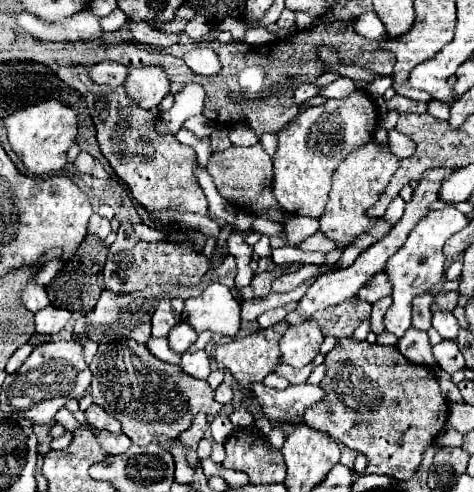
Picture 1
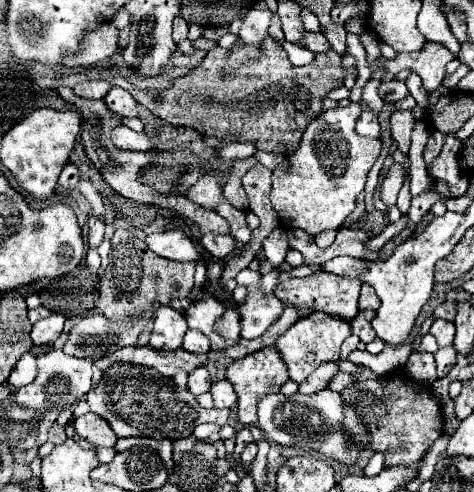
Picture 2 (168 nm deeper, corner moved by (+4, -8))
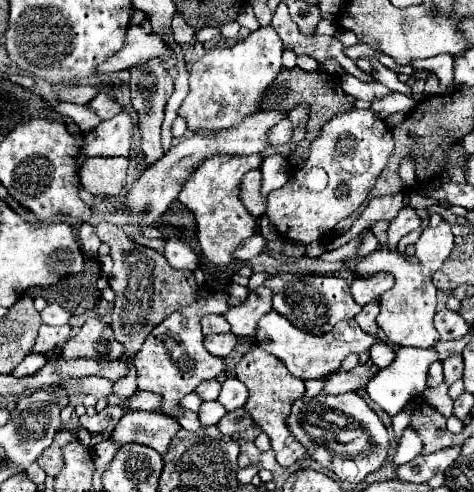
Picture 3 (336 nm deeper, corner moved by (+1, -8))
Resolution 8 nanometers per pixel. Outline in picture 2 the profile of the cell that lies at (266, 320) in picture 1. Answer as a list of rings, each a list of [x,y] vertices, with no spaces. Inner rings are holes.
[[[249,268],[241,270],[235,280],[247,288],[247,298],[243,304],[239,304],[239,314],[241,314],[241,338],[259,338],[283,312],[283,302],[277,300],[273,294],[265,294],[261,292],[257,286],[261,284],[261,274],[259,272],[251,272]]]

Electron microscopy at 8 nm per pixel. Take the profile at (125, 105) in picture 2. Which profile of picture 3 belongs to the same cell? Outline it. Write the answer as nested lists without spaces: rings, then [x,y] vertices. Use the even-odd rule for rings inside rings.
[[[100,92],[88,106],[90,106],[102,120],[108,120],[108,118],[116,116],[116,114],[122,110],[122,106],[120,106],[114,98],[110,98],[108,94],[104,94],[104,92]]]

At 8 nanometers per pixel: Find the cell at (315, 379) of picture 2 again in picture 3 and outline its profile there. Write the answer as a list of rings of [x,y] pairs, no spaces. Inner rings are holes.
[[[356,366],[354,370],[336,370],[332,372],[330,376],[326,376],[324,380],[324,386],[322,386],[322,396],[328,396],[328,394],[342,394],[342,392],[350,392],[350,390],[358,390],[362,384],[366,384],[374,372],[378,372],[380,368],[378,366]]]

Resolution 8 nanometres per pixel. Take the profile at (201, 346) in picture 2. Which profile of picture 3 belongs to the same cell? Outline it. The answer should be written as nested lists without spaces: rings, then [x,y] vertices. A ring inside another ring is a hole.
[[[230,332],[230,334],[206,336],[206,338],[204,338],[204,348],[206,348],[210,354],[220,356],[220,358],[228,356],[228,354],[234,350],[236,344],[238,344],[238,338],[236,338],[232,332]]]

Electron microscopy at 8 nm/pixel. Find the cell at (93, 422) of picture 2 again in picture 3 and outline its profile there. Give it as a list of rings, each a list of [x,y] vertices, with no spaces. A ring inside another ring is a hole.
[[[106,406],[102,412],[94,412],[94,414],[80,416],[78,422],[90,434],[108,436],[114,430],[114,426],[118,424],[118,420],[122,418],[122,414],[124,414],[122,408],[118,408],[118,406]]]

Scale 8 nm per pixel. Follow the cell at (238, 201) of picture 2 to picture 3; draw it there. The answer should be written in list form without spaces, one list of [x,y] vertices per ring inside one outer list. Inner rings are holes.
[[[250,170],[244,174],[242,182],[240,182],[240,200],[244,204],[244,208],[260,218],[264,214],[264,200],[260,196],[260,184],[262,184],[262,174],[260,170]]]

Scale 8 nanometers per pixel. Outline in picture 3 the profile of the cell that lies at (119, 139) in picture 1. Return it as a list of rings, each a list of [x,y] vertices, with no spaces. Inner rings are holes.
[[[86,158],[80,182],[94,196],[118,196],[126,188],[126,170],[128,158]]]

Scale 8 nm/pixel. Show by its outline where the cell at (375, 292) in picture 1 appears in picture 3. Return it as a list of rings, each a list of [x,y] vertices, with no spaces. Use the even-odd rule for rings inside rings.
[[[378,274],[366,280],[354,280],[350,286],[350,292],[352,292],[352,298],[360,306],[364,306],[364,304],[378,300],[384,292],[392,288],[392,284],[394,284],[394,278],[390,274]]]

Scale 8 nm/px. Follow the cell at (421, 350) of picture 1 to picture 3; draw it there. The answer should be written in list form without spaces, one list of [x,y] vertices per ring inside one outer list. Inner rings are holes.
[[[432,362],[428,368],[428,388],[434,388],[442,382],[442,364],[440,362]]]

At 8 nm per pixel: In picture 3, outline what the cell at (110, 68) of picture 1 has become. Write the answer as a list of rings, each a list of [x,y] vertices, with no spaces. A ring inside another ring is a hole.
[[[66,86],[58,92],[58,100],[74,102],[74,104],[90,104],[90,100],[98,94],[96,86]]]

